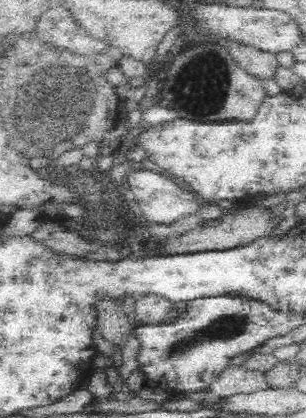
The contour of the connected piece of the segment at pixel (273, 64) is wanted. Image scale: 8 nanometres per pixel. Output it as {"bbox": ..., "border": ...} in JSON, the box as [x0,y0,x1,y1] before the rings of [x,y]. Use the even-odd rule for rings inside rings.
{"bbox":[225,42,280,81],"border":[[[227,42],[225,45],[238,67],[242,68],[249,76],[259,81],[274,80],[276,70],[280,66],[276,54],[256,50],[252,47],[227,44]]]}

